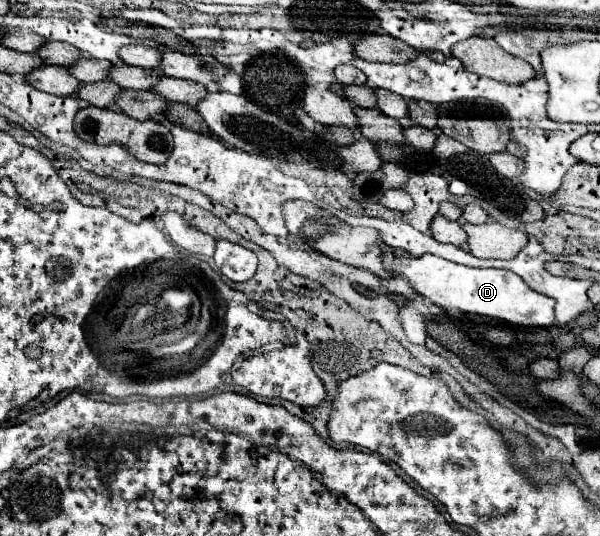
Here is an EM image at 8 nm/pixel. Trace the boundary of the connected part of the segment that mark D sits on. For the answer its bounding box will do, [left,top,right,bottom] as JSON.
[395,254,555,326]

